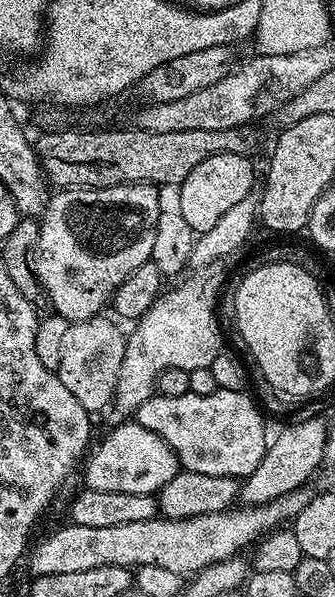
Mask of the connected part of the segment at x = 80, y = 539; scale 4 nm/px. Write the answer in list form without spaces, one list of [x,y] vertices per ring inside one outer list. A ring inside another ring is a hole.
[[[302,486],[269,503],[246,506],[241,511],[230,509],[186,519],[158,517],[147,521],[131,521],[131,525],[111,525],[104,529],[90,529],[88,525],[75,525],[69,521],[66,527],[59,528],[42,543],[32,544],[27,555],[30,576],[79,573],[99,565],[119,565],[130,569],[159,565],[170,573],[192,577],[219,561],[238,556],[243,547],[248,548],[262,535],[288,524],[303,509],[303,505],[313,499],[314,492],[309,490],[308,486]]]

